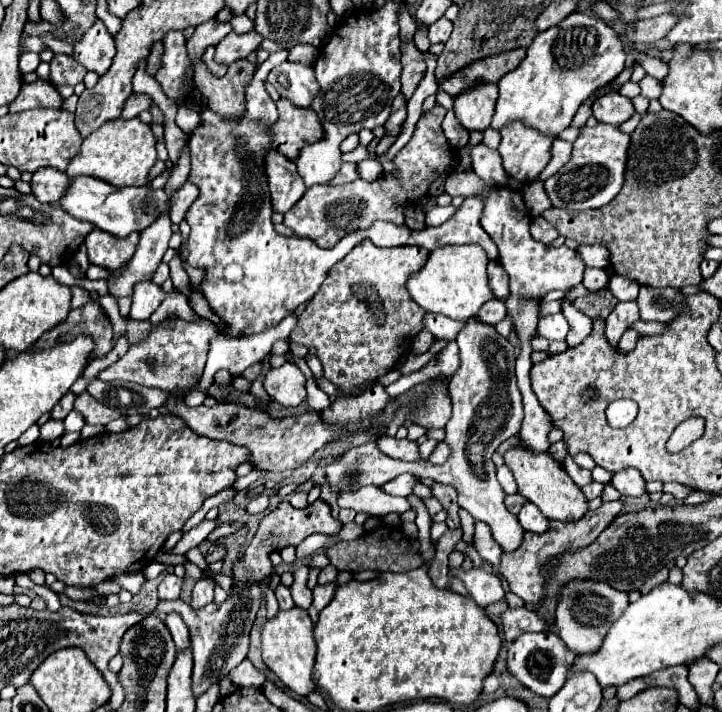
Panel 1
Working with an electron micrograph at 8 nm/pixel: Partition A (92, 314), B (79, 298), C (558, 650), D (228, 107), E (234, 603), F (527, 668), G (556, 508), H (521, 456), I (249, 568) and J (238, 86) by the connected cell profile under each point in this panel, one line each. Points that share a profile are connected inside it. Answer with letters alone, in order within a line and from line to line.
A
B
C F
D J
E I
G H

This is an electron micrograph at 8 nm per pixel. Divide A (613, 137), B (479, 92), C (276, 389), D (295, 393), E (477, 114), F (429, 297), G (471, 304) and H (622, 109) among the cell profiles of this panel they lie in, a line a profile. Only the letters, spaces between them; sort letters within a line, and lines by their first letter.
A
B E
C D
F G
H

